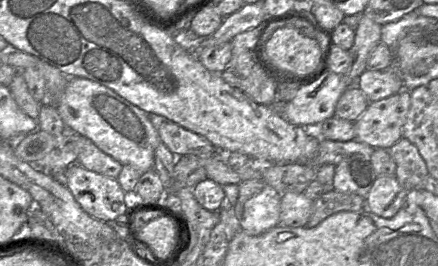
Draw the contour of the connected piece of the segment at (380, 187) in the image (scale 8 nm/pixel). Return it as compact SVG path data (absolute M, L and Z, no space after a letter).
M377 176L366 196L366 208L383 218L392 218L407 195L396 176Z

